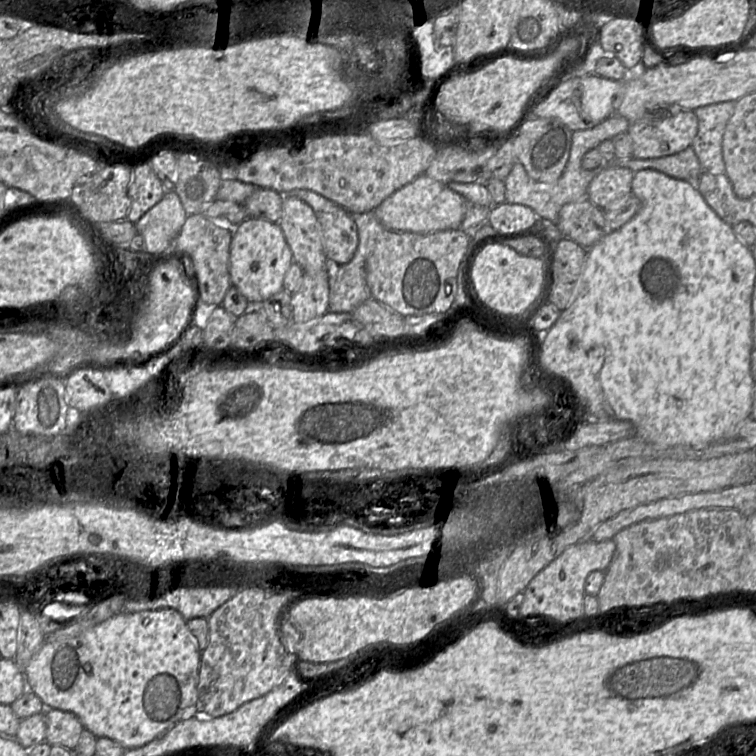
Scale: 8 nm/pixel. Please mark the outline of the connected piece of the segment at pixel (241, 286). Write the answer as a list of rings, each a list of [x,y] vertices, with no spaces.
[[[247,218],[233,230],[229,250],[231,285],[250,302],[263,302],[283,289],[284,277],[293,263],[292,253],[278,225]]]

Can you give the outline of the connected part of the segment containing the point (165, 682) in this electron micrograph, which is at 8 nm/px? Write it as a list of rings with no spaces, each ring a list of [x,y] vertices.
[[[164,608],[157,610],[143,610],[134,613],[120,612],[100,624],[89,628],[80,635],[58,640],[56,642],[44,642],[41,648],[32,656],[26,668],[24,677],[27,690],[37,695],[47,709],[59,709],[75,714],[83,724],[83,727],[92,732],[96,737],[107,737],[118,742],[126,749],[141,747],[168,728],[174,727],[180,720],[197,716],[196,703],[198,699],[198,682],[201,653],[197,650],[197,643],[189,632],[187,621],[175,609]]]

